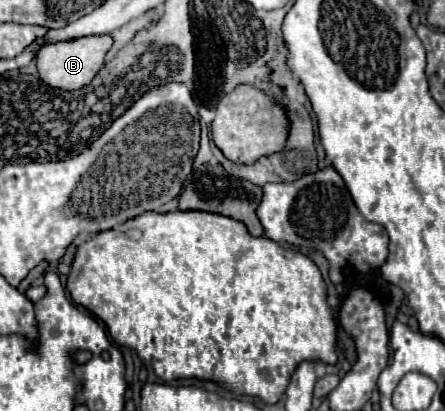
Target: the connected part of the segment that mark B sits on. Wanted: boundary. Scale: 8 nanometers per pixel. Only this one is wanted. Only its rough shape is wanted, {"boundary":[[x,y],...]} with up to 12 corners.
{"boundary":[[109,35],[43,45],[41,81],[77,91],[103,67]]}

